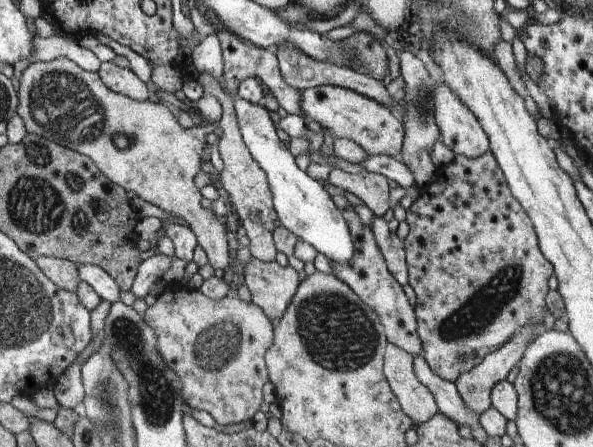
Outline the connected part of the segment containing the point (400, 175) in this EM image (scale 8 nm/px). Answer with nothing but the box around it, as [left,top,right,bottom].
[359,155,417,189]

